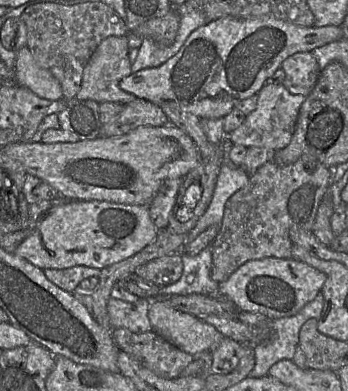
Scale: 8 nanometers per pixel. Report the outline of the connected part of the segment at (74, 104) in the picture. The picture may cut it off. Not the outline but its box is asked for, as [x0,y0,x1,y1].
[58,100,100,140]

